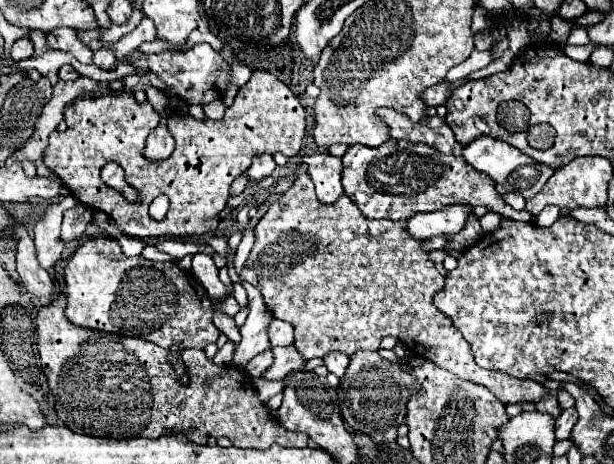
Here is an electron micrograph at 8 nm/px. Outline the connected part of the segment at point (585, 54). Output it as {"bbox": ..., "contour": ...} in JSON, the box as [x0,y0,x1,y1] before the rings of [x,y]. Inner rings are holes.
{"bbox":[562,42,598,61],"contour":[[[592,42],[584,46],[566,45],[562,51],[565,55],[568,55],[570,59],[576,59],[576,61],[588,61],[588,59],[590,59],[590,53],[592,53],[597,46],[598,45],[595,45]]]}

